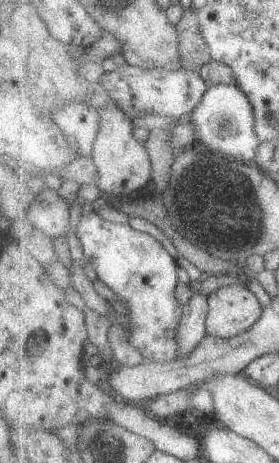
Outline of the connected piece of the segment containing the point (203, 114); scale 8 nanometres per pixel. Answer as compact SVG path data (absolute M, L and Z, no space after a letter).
M215 85L209 89L204 101L189 117L194 124L195 144L208 149L235 157L242 163L252 164L258 157L258 150L263 144L257 130L257 111L250 101L250 96L239 85Z

